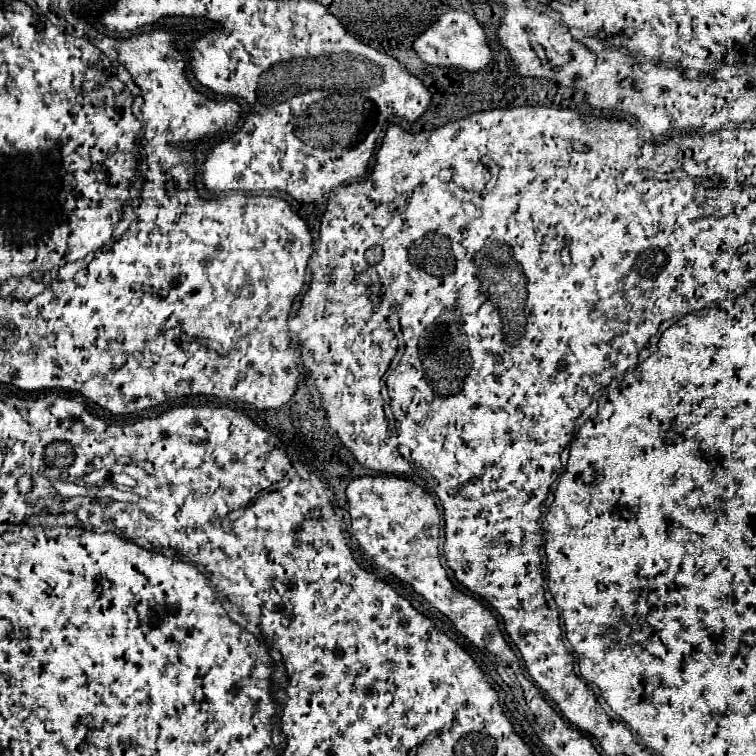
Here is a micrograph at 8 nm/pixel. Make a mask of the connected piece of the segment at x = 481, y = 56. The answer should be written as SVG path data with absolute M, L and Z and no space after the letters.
M456 10L442 14L426 32L422 32L422 36L414 40L412 50L418 54L418 58L422 58L422 62L426 62L430 66L458 68L458 70L466 70L466 72L476 72L492 60L482 26L476 22L474 16L470 16L466 12L456 12Z

